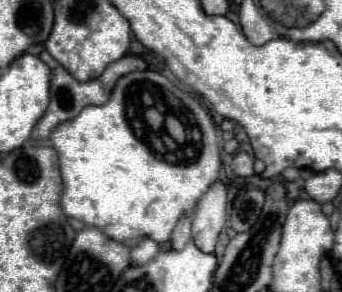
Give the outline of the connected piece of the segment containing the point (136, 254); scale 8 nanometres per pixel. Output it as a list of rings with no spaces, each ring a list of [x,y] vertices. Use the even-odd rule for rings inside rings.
[[[141,239],[141,243],[131,249],[131,263],[149,263],[149,259],[157,255],[157,251],[159,251],[159,245],[155,241]]]

